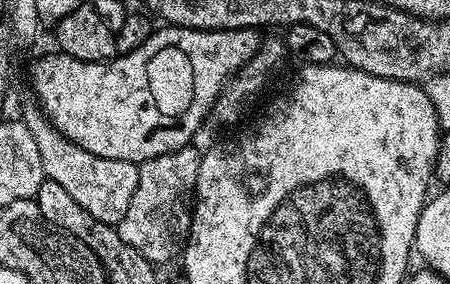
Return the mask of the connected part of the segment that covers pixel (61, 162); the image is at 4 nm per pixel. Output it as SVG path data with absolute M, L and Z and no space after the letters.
M35 103L26 105L21 112L18 112L18 116L23 120L26 130L30 130L30 134L34 134L34 143L38 145L38 154L42 158L42 170L45 177L58 182L58 186L62 186L62 190L66 190L66 194L70 194L70 198L74 198L74 202L78 202L78 206L82 206L82 210L94 214L94 218L98 218L98 222L106 222L113 226L119 224L121 218L126 214L126 210L130 210L130 198L134 198L134 190L138 186L139 167L130 162L98 158L98 154L90 154L88 148L78 146L73 140L66 138L63 132L57 132L56 126L48 123L48 117Z

